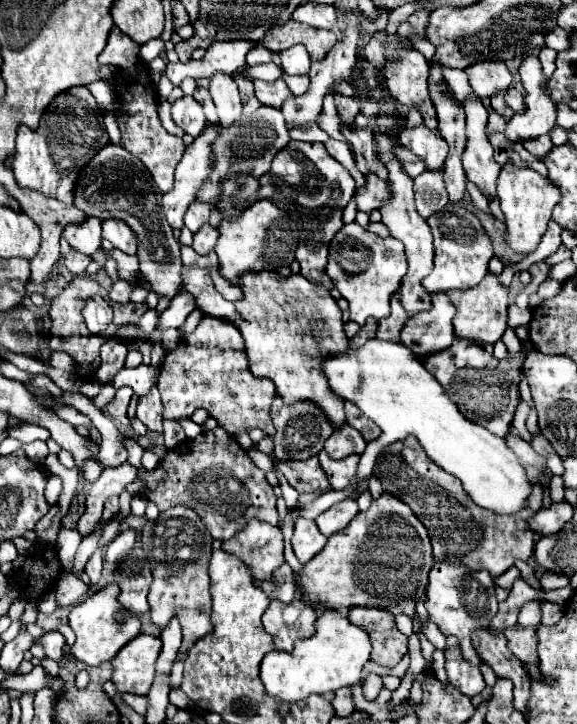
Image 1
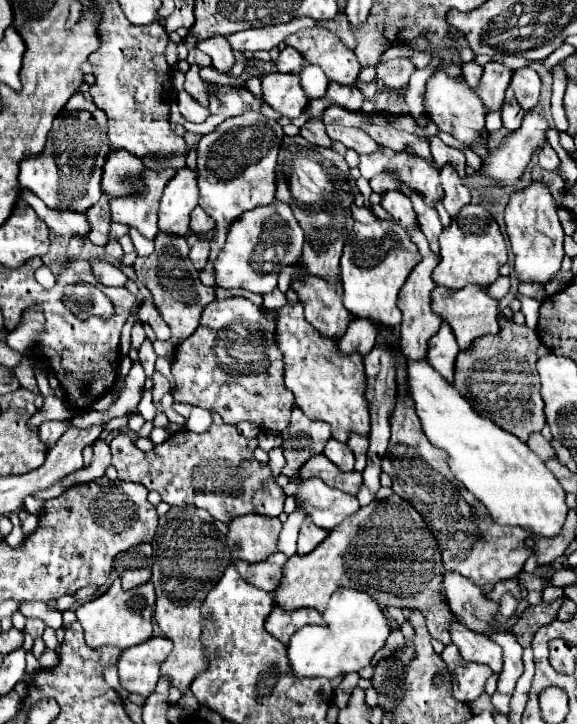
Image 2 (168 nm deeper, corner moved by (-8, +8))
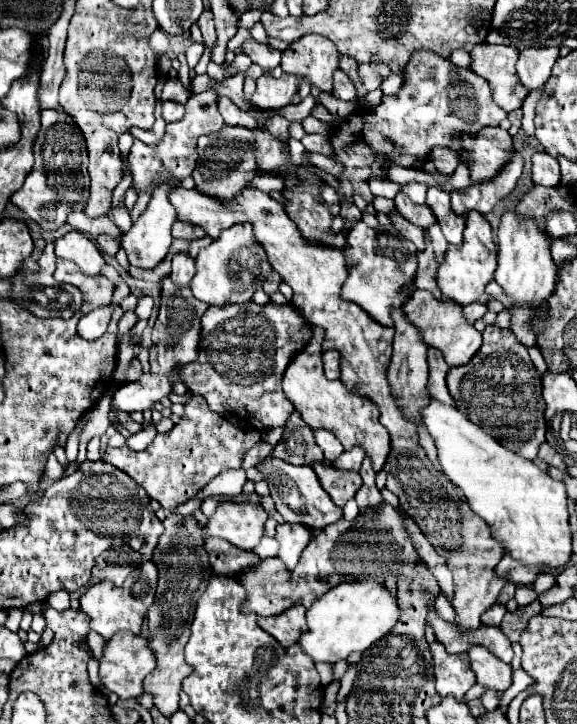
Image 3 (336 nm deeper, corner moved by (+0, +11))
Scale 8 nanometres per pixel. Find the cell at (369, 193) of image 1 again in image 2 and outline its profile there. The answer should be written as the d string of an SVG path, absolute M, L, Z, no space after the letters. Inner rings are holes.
M387 191L381 195L381 207L393 215L395 223L399 223L401 227L409 227L417 221L411 199L407 195L403 195L401 191Z

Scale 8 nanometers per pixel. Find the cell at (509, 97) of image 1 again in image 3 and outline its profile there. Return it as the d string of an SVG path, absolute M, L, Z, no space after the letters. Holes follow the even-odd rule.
M557 46L523 50L519 60L517 60L517 74L523 82L523 86L529 90L543 88L543 84L549 78L549 72L551 72L557 58L559 58Z

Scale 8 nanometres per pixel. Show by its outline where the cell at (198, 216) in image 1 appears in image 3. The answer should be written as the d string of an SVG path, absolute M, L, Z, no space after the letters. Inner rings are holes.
M175 222L173 228L171 228L171 236L191 242L191 240L197 240L197 238L205 236L205 230L197 228L197 226L191 226L189 222Z

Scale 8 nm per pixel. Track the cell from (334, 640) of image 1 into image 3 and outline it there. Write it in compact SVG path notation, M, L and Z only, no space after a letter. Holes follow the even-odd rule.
M363 580L339 584L307 610L309 630L301 634L299 644L315 662L335 664L337 660L345 660L351 652L365 652L377 640L387 636L397 624L399 616L401 608L397 596L391 594L383 582Z

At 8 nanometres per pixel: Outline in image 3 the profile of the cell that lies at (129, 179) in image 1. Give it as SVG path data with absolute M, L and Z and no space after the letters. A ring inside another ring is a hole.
M171 278L161 280L163 296L161 296L161 308L159 318L153 326L153 350L149 352L151 372L153 374L169 374L181 364L189 364L197 360L197 344L201 340L201 316L205 314L207 306L193 298L191 290L177 290L177 286L171 282Z

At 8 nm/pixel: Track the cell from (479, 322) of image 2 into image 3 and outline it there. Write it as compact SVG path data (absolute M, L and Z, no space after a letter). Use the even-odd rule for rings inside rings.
M415 290L413 298L411 298L411 300L405 304L405 308L403 308L405 318L407 318L415 328L419 328L425 346L427 346L427 348L437 348L437 350L441 350L445 362L447 362L451 368L467 364L467 362L475 356L475 352L479 350L479 346L481 346L481 334L475 330L475 326L467 324L467 320L463 318L463 312L461 312L461 310L463 310L463 308L461 308L459 304L451 302L451 300L449 300L449 302L439 302L439 300L435 300L435 298L431 296L431 292L427 292L427 290Z

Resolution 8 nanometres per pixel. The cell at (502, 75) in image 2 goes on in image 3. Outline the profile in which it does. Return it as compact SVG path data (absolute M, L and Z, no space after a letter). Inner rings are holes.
M415 52L409 58L409 64L405 66L403 86L397 94L383 96L381 104L371 108L369 112L367 110L355 110L353 114L347 116L347 120L343 124L339 124L333 130L333 138L329 140L333 150L335 150L333 160L337 160L343 166L343 172L337 176L337 180L339 180L339 190L337 190L339 202L343 202L343 200L353 202L353 194L359 194L361 198L365 198L365 202L371 204L375 198L375 194L369 190L371 178L387 180L387 174L385 174L387 164L421 170L423 164L429 160L429 152L435 146L445 146L445 148L453 150L461 164L469 164L471 156L467 156L467 152L463 150L461 138L463 136L475 136L477 132L481 132L487 126L499 126L499 122L503 118L507 118L507 112L493 102L491 88L489 88L489 82L485 78L477 76L469 68L455 66L449 58L435 56L435 52Z

